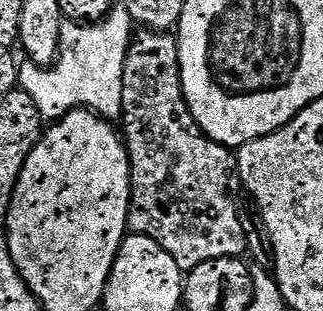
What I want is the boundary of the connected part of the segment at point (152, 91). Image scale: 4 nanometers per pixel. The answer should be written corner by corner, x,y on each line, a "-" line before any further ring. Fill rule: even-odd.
139,31
134,34
131,50
127,52
127,63
123,72
123,116
121,118
121,133
127,142
127,152
131,154
131,210
127,216
127,228
136,237
148,237
156,241
161,248
173,255
173,263
184,271
201,267
201,263
209,263
222,257
244,256
247,249
247,233
243,230
243,221
239,218
239,179
238,156
228,146
217,143
203,133
203,128
196,123
183,97
181,83
181,67
179,66
179,42
174,36
163,31

